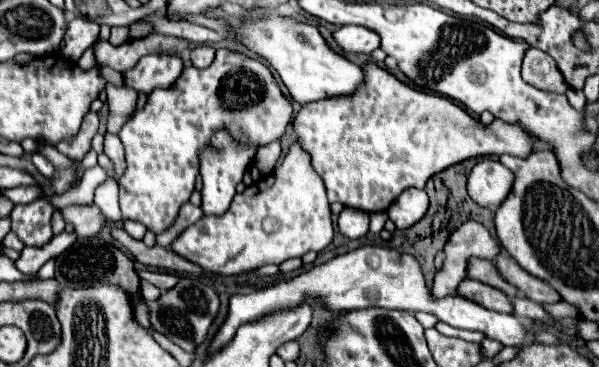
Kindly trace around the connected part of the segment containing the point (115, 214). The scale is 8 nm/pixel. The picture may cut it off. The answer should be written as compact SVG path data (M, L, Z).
M108 179L106 183L102 183L102 185L96 189L94 203L100 207L100 211L102 211L108 219L112 219L112 221L120 221L120 219L122 219L120 205L118 205L118 185L116 185L116 181Z

